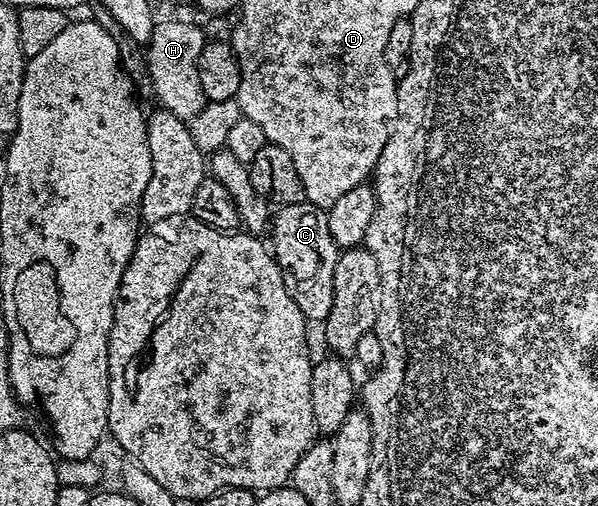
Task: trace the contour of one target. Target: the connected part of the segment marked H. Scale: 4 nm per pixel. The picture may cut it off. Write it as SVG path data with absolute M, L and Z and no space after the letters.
M159 21L156 22L145 51L150 76L153 77L155 99L164 110L184 121L190 121L207 102L197 72L197 61L204 51L206 42L200 24L195 25L187 21Z

